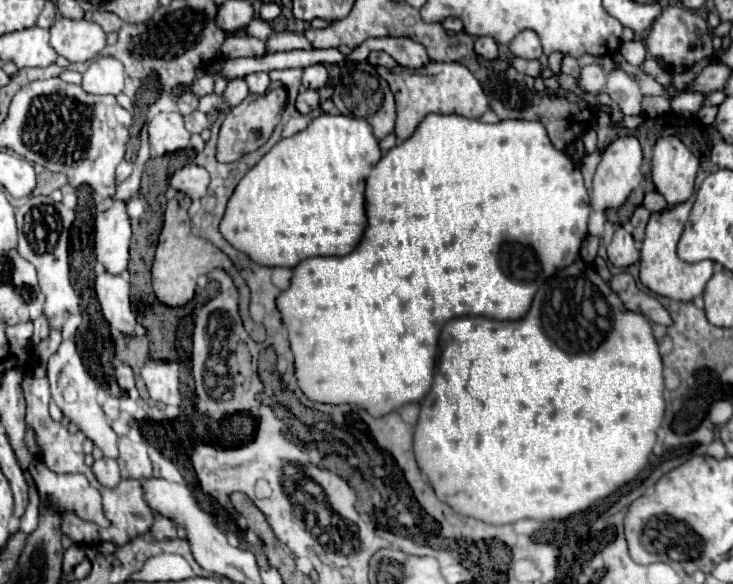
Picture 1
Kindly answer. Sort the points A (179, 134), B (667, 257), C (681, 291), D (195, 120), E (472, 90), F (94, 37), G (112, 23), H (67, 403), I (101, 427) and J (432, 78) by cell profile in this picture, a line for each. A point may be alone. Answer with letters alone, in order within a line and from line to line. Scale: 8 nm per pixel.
A
B C
D
E J
F
G
H I

